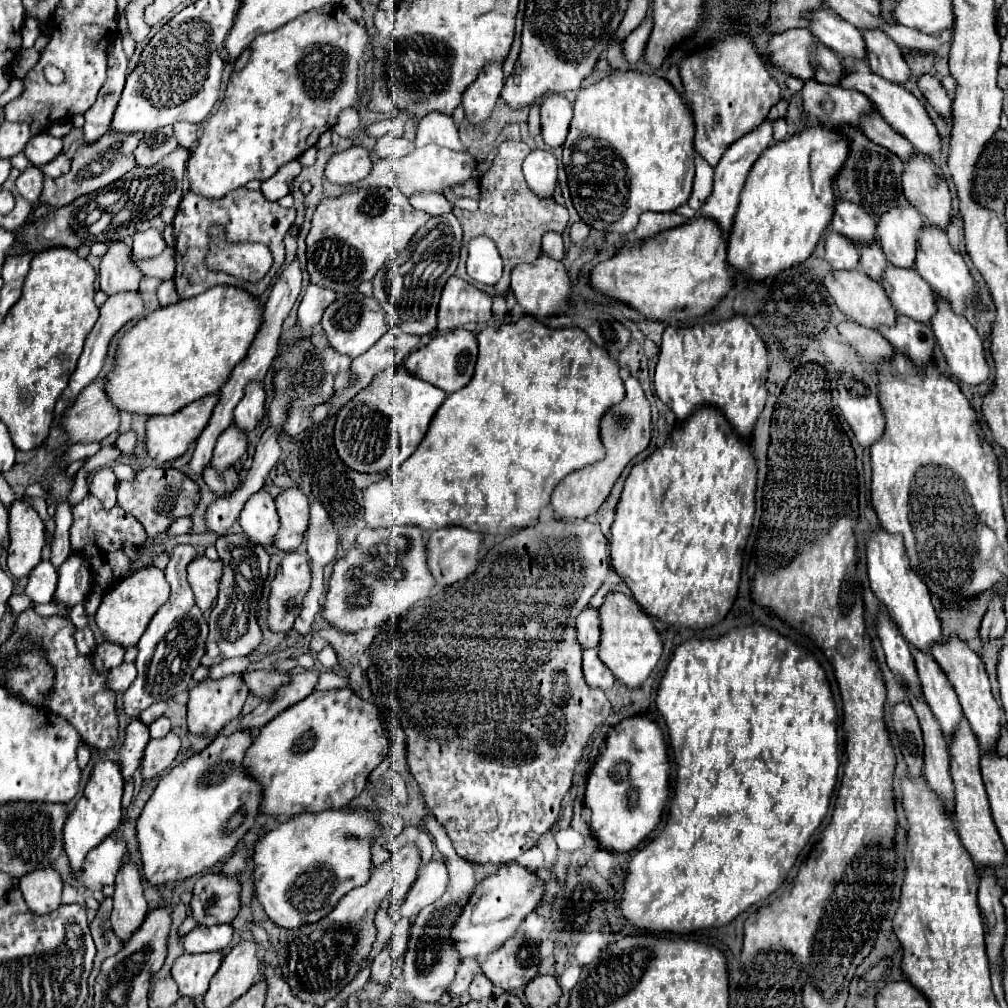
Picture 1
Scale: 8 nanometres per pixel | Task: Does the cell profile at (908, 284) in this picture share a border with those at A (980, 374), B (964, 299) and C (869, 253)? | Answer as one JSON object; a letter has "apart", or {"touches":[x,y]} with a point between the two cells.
{"A":{"touches":[935,312]},"B":{"touches":[927,283]},"C":{"touches":[882,272]}}

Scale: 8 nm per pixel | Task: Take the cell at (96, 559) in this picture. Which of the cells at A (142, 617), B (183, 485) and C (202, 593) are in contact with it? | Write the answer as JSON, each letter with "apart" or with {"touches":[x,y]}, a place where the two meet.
{"A":{"touches":[105,591]},"B":{"touches":[133,517]},"C":"apart"}

